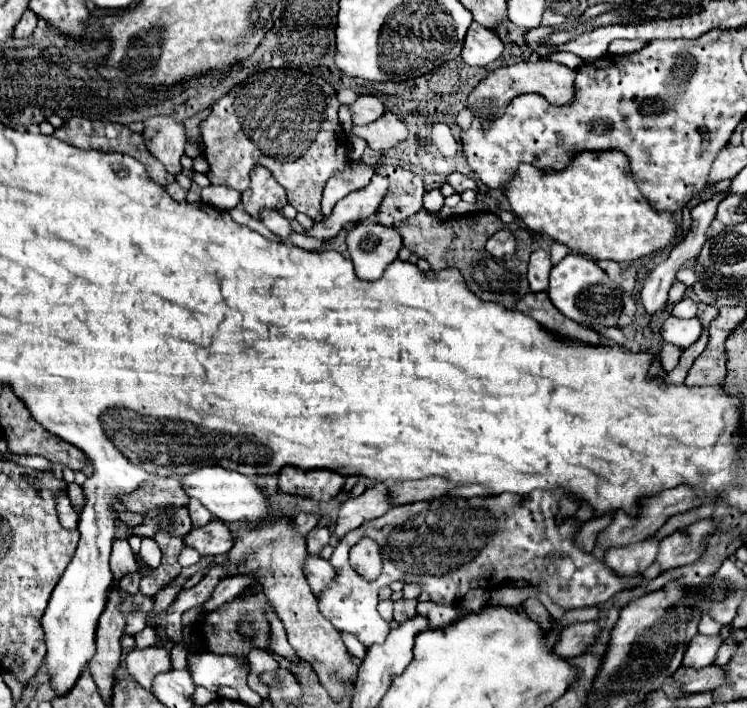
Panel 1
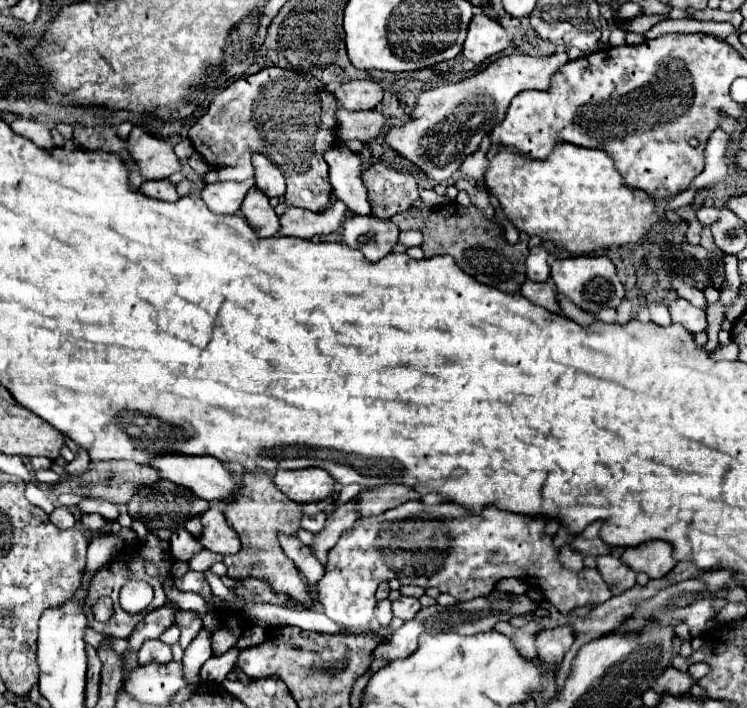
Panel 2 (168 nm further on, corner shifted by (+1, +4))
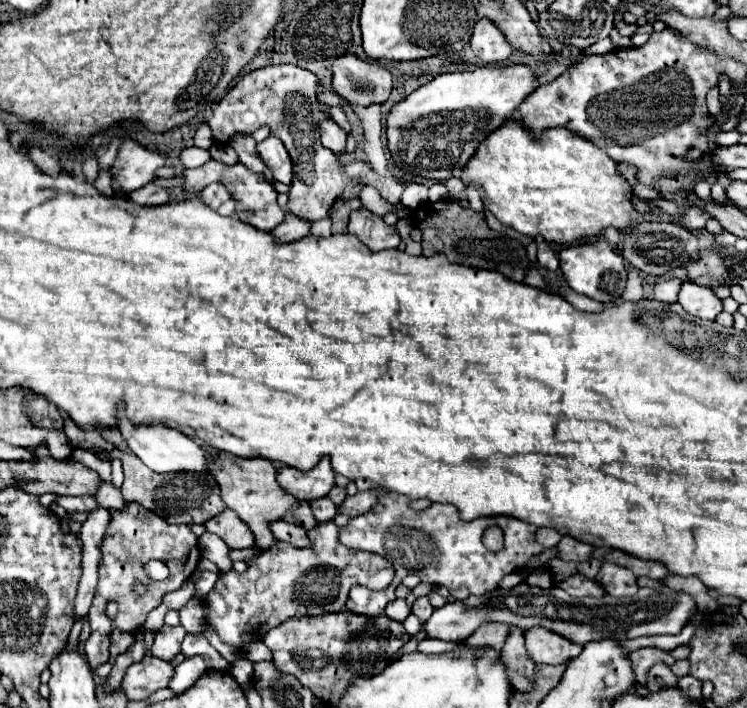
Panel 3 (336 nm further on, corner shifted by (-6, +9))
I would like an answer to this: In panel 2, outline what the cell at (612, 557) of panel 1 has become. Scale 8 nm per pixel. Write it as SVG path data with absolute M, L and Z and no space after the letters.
M608 553L608 555L600 555L596 561L600 575L612 587L612 595L620 595L636 585L636 571L624 565L620 557Z

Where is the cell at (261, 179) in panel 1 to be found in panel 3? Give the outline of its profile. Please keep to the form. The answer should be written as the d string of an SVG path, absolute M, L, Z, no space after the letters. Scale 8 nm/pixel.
M269 136L267 140L259 142L257 152L263 158L263 162L267 164L267 168L273 172L275 180L279 180L283 184L291 184L291 180L293 180L291 156L279 138Z

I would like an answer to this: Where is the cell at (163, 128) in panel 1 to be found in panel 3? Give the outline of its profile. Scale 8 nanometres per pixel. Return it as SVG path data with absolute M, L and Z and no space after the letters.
M125 138L119 146L117 158L109 170L121 192L129 194L155 178L155 170L165 166L165 156L151 152L131 138Z

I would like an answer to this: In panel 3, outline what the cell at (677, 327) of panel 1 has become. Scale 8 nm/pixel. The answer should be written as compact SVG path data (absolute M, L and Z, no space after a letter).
M683 282L679 292L679 304L693 316L715 320L723 310L723 302L713 294L711 288L701 288L691 282Z

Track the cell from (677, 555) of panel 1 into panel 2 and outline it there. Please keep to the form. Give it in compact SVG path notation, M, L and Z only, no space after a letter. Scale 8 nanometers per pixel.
M648 541L638 547L628 547L622 559L634 571L648 573L650 579L660 579L676 567L674 547L666 541Z

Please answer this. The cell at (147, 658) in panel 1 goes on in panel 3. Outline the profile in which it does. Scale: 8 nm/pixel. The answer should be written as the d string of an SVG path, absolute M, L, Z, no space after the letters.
M163 626L157 634L155 634L155 644L151 648L153 656L169 662L173 656L177 656L181 652L181 642L185 638L185 628L179 626Z

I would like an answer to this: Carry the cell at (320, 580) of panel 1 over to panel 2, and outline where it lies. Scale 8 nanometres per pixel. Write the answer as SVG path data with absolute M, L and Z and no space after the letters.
M280 535L280 545L284 553L294 561L296 569L306 577L306 581L310 585L316 585L318 579L324 575L324 565L314 557L312 549L304 545L298 537L288 537L288 535Z

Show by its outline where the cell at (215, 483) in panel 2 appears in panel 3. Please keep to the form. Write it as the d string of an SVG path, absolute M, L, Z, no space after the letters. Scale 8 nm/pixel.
M119 410L117 414L117 428L123 436L123 440L129 444L129 448L143 460L145 466L149 466L151 470L165 474L165 472L181 472L181 470L191 470L191 472L209 472L209 458L205 454L205 450L201 446L195 444L195 440L187 438L185 434L181 434L175 428L163 426L163 424L131 424L127 420L127 416Z

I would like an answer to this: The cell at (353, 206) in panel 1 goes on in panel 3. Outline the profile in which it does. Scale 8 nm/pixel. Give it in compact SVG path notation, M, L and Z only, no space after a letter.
M287 212L285 220L277 228L271 230L271 236L275 238L275 242L281 242L281 244L295 242L295 240L305 238L309 234L309 226L311 226L309 222L305 222L297 216L293 216L291 212Z

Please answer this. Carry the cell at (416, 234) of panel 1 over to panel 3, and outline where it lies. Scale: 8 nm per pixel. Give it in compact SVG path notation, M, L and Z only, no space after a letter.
M439 200L435 204L427 204L415 212L415 222L423 232L423 256L435 256L443 252L451 262L465 264L471 268L487 268L499 270L503 276L515 282L523 282L529 260L525 248L507 236L493 232L487 222L473 210L465 210L455 202Z

